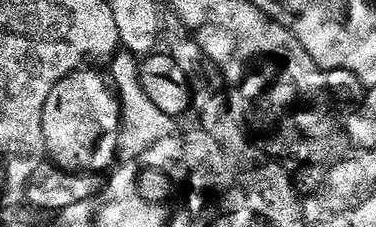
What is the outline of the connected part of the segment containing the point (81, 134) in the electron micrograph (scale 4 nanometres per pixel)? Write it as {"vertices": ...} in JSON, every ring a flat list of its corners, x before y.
{"vertices":[[96,69,72,71,50,89,46,105,42,105,42,137,47,158,66,171,104,173,117,158,120,102,111,82,101,75]]}

